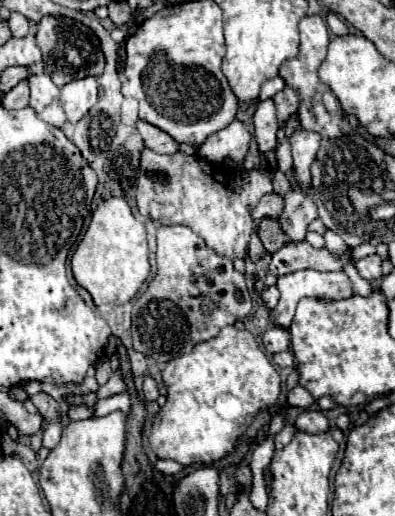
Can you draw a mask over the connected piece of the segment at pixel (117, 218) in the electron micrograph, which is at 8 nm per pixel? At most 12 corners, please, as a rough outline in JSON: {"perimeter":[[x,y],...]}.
{"perimeter":[[126,199],[92,213],[70,259],[94,305],[124,305],[150,275]]}

